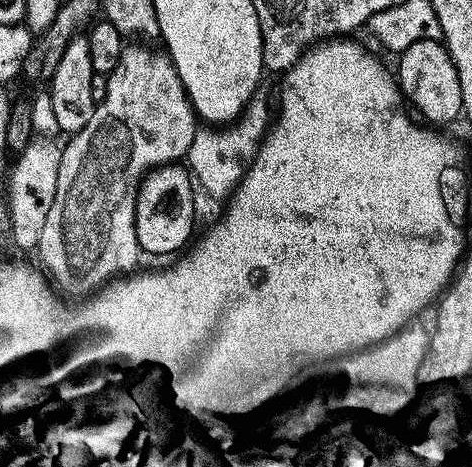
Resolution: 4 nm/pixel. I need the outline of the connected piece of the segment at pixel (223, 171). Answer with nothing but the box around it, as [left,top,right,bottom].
[185,93,272,200]

